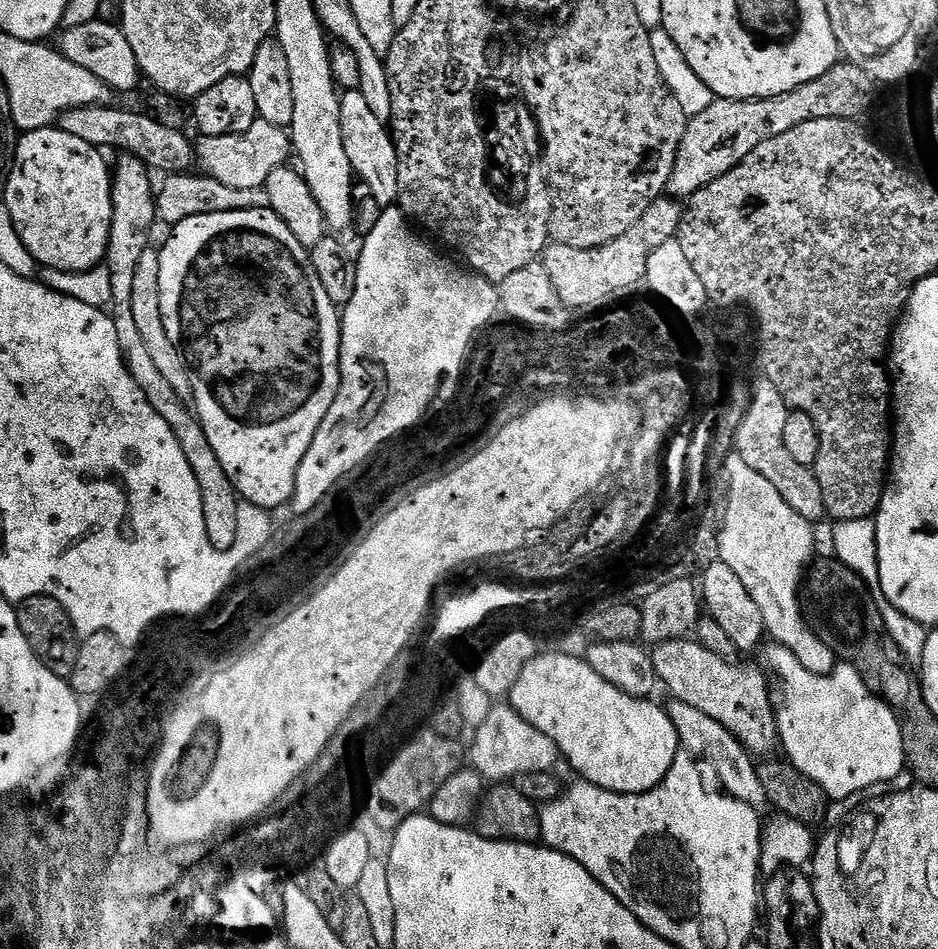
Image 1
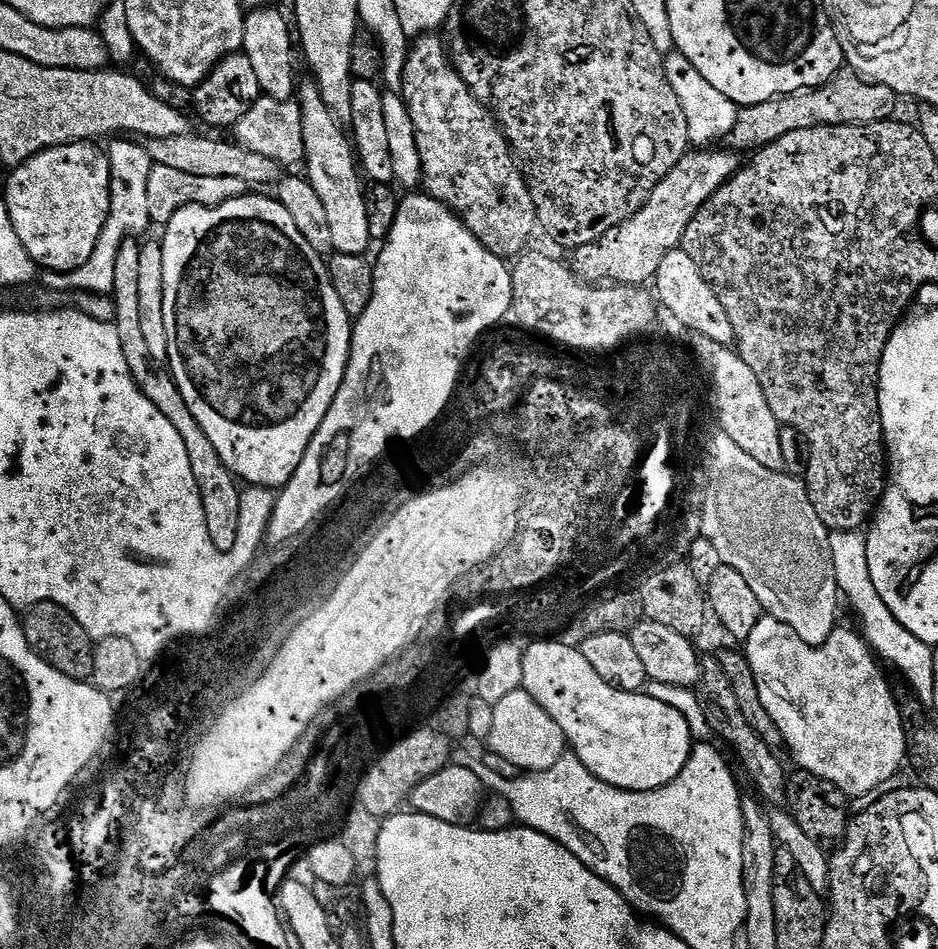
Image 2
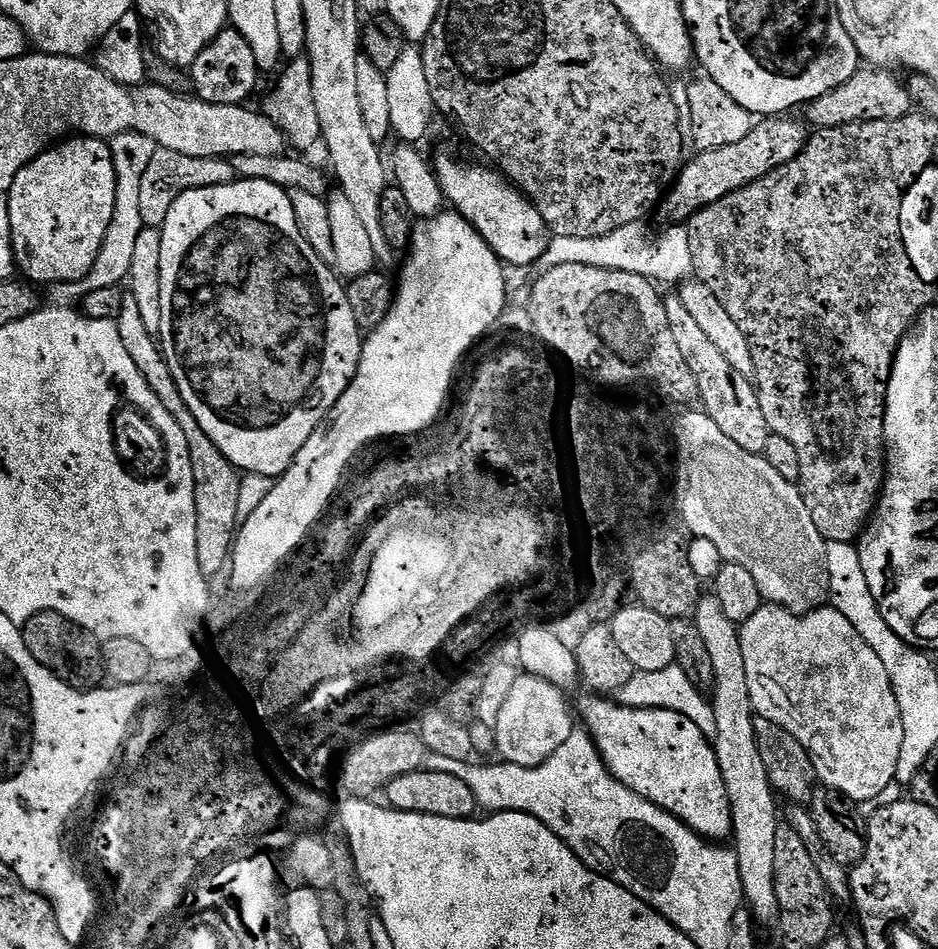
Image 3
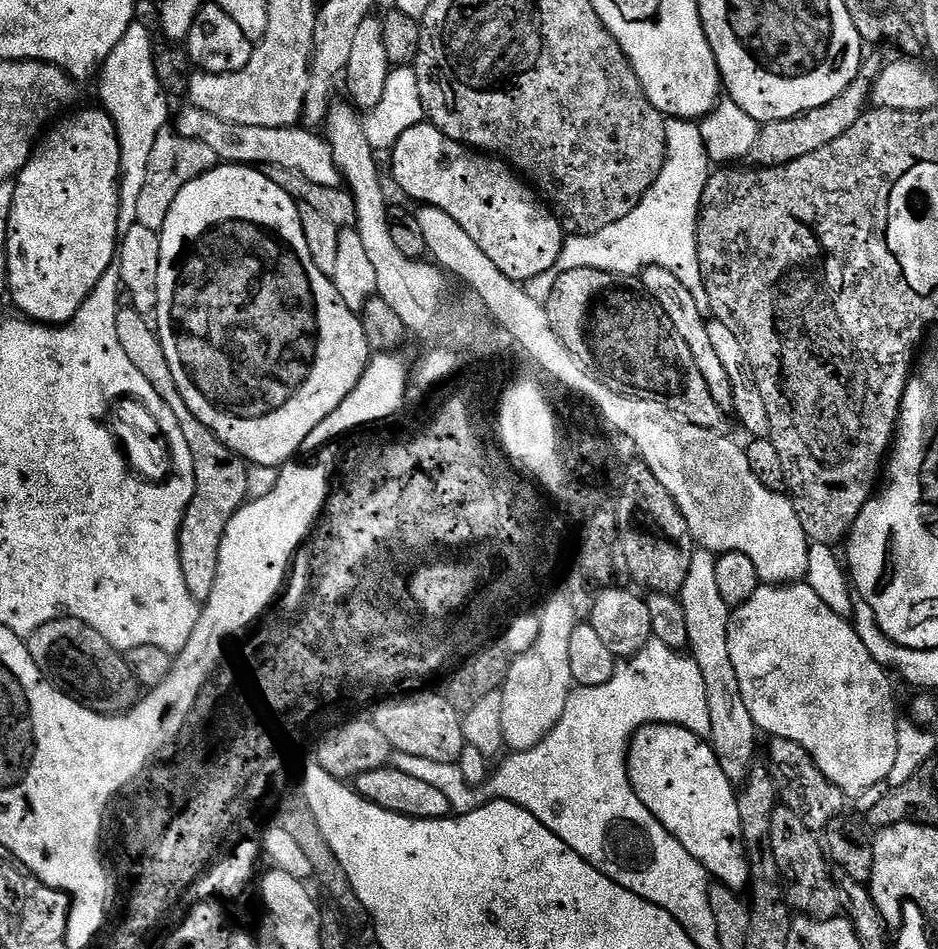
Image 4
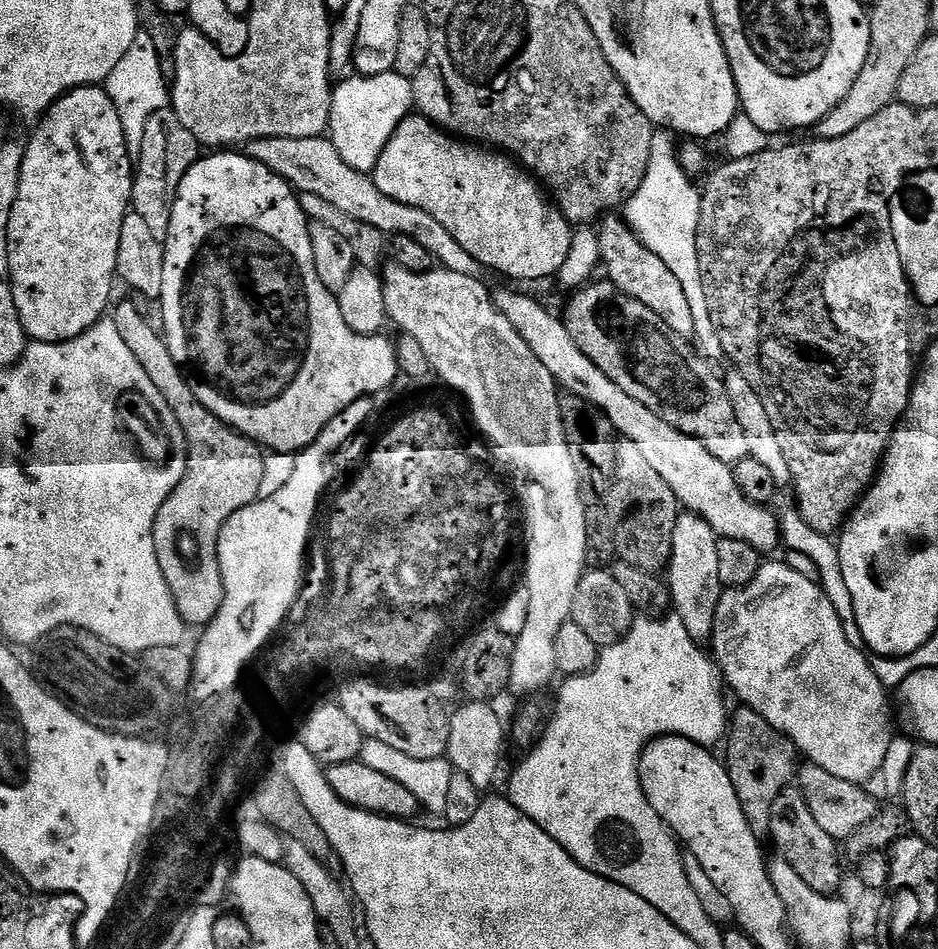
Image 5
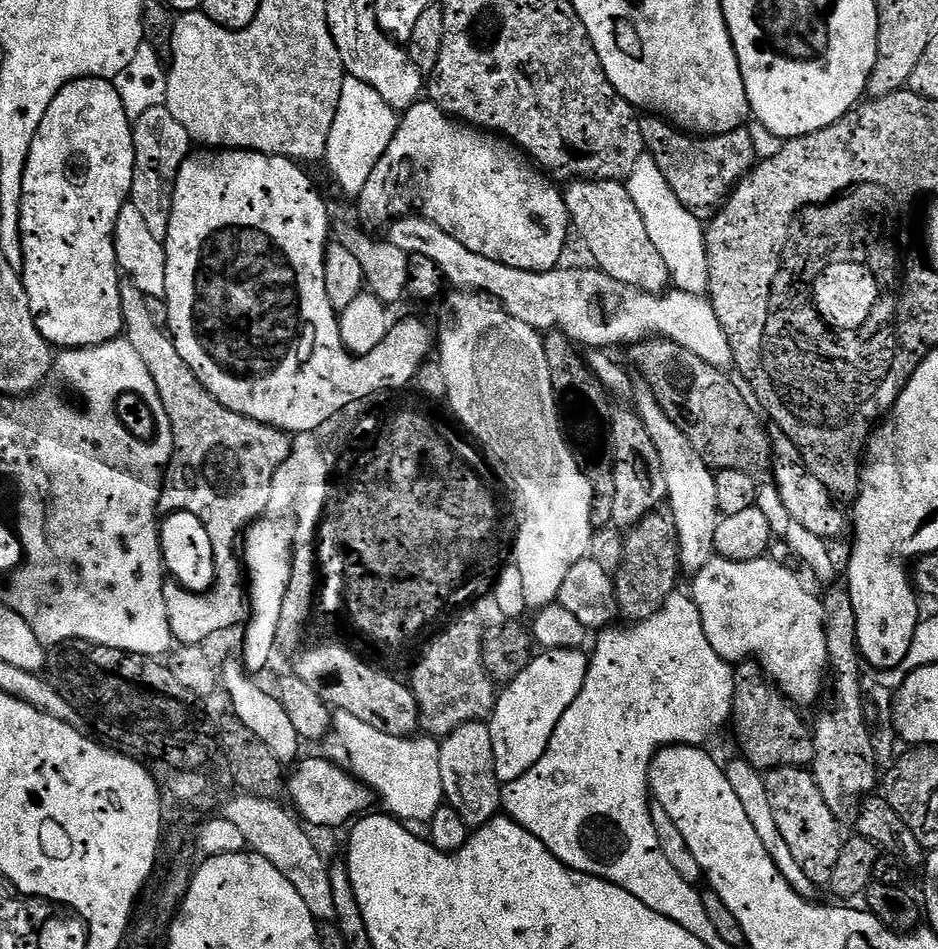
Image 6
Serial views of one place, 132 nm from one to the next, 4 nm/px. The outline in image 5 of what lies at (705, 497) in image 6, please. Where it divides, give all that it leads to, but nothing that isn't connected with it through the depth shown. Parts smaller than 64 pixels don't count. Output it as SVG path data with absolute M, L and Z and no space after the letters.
M681 514L678 518L674 530L672 561L666 569L666 581L672 592L671 607L674 615L698 642L711 641L714 614L718 614L722 591L718 578L718 537L716 531L699 514Z

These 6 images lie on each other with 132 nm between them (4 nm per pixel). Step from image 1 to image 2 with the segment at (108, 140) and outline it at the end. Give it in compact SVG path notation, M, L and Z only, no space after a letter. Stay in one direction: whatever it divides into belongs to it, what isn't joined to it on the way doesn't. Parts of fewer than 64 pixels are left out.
M189 134L161 140L148 140L146 147L153 164L171 166L173 170L195 174L198 178L242 178L242 182L246 182L249 186L256 186L256 184L275 186L280 183L282 165L274 162L274 158L254 154L231 139L228 140L214 140L206 136Z

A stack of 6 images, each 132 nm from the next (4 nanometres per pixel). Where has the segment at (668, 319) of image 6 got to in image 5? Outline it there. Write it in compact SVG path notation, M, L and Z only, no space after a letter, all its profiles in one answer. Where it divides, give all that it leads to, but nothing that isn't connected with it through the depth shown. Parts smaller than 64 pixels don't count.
M262 138L252 140L246 145L246 154L262 166L274 170L287 184L292 185L297 193L318 194L318 198L326 198L326 202L338 206L338 210L350 214L350 218L358 218L358 222L366 222L366 226L374 226L385 234L395 234L414 238L422 242L430 254L434 254L437 265L449 268L452 272L467 276L480 276L480 264L442 226L442 222L430 218L426 210L418 210L418 206L406 206L406 202L394 202L394 198L386 198L382 190L366 172L354 170L342 162L342 154L332 145L331 139L318 138Z

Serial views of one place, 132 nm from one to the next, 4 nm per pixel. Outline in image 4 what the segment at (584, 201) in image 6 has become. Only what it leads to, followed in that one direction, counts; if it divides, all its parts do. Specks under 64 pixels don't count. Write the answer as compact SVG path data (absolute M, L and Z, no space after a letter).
M645 268L639 273L638 280L649 298L660 307L664 316L670 318L670 326L674 326L678 338L682 338L682 342L690 346L690 358L694 358L694 366L698 366L698 374L706 378L706 386L710 386L710 394L714 394L714 402L718 402L718 406L725 414L731 413L732 383L722 367L722 362L718 359L718 354L714 351L714 345L710 343L706 314L698 310L690 290L686 290L686 286L682 286L682 282L678 282L678 278L670 274L670 270L661 268Z

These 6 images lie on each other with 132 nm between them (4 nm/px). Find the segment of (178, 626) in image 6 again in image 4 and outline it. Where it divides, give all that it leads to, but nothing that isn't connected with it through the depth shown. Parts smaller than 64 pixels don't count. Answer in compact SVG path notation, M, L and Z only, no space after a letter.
M121 311L118 320L118 342L122 342L122 350L134 367L142 373L142 378L158 390L158 398L166 402L169 413L178 418L178 426L182 426L182 434L190 445L190 454L194 458L194 478L196 493L184 515L180 527L180 561L182 574L186 577L186 590L197 602L210 598L214 590L214 582L218 578L218 554L222 546L222 538L226 534L226 526L230 518L248 500L247 474L249 465L235 455L216 437L186 406L186 398L178 394L178 382L174 382L174 373L170 370L170 362L166 362L166 350L162 350L162 342L149 317L138 311Z

